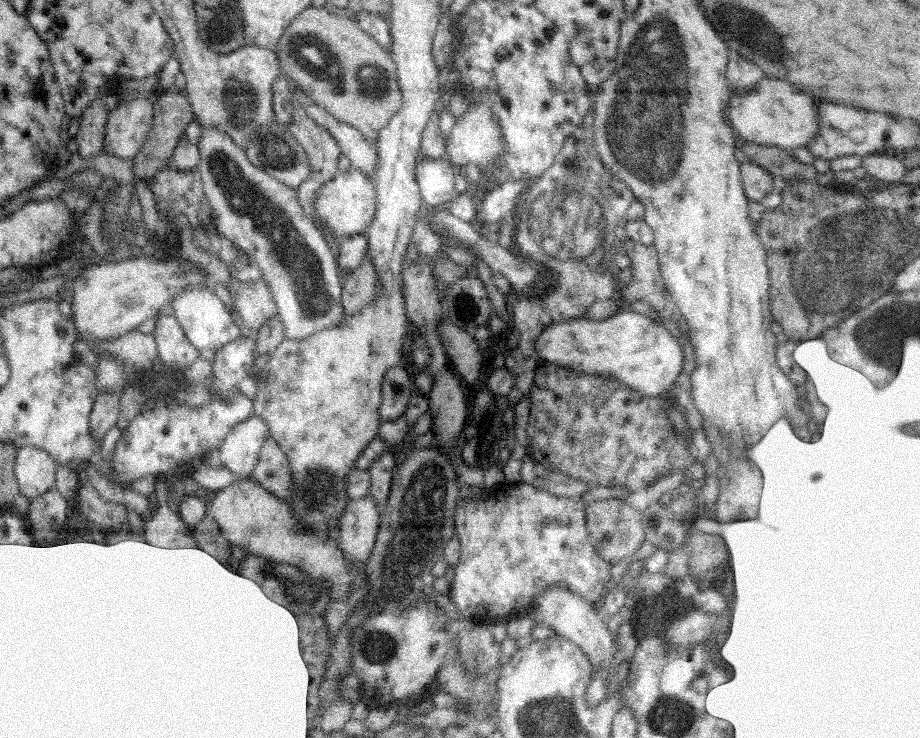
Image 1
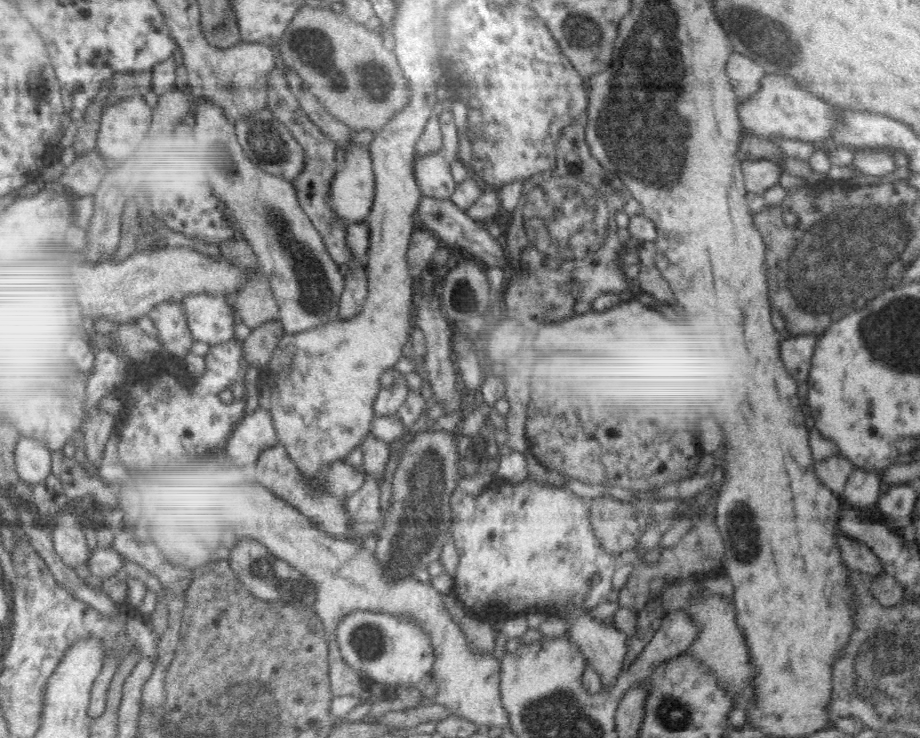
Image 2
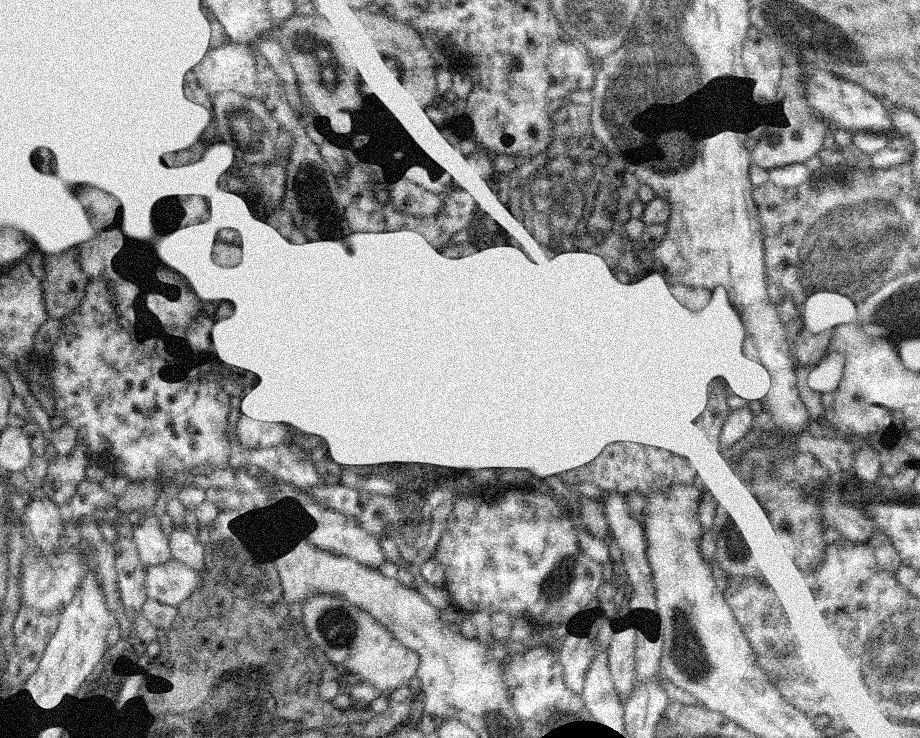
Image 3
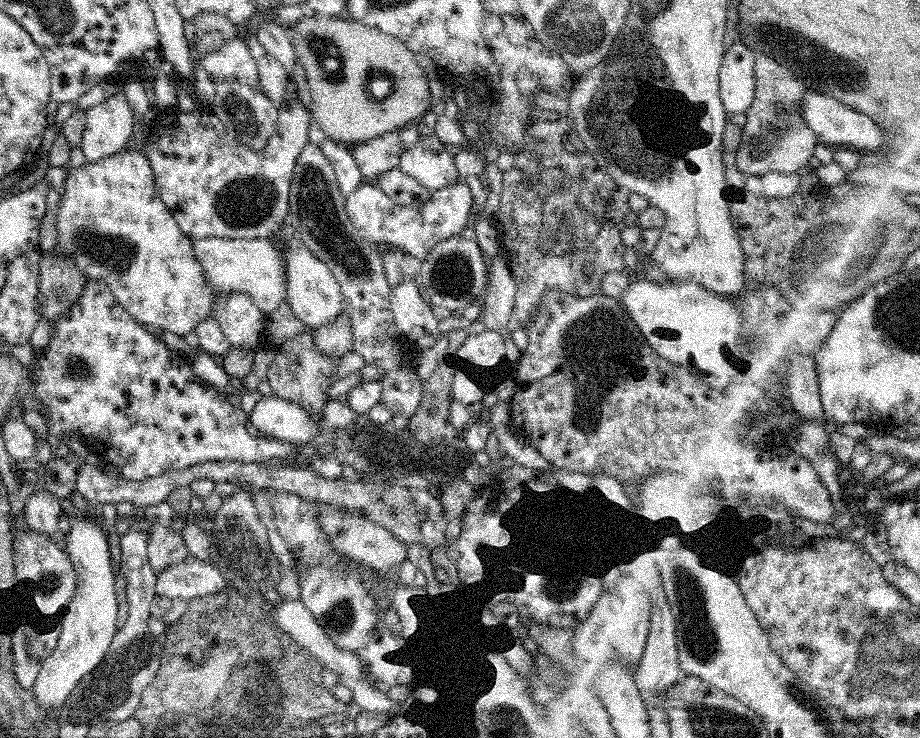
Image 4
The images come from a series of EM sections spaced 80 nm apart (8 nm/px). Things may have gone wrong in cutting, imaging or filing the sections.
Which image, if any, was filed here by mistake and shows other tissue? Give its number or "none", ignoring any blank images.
none

